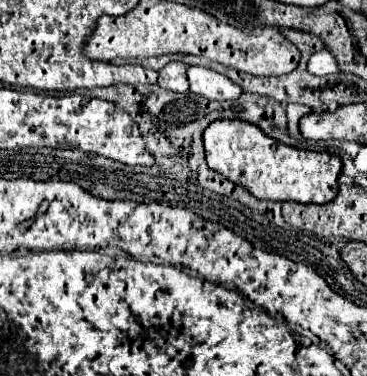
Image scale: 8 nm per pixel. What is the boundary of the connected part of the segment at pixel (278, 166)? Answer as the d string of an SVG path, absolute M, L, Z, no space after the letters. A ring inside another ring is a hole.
M217 119L205 129L203 141L209 167L221 173L223 177L229 177L233 183L245 187L257 199L321 205L333 201L339 191L337 177L343 167L339 155L303 151L279 143L249 121Z

